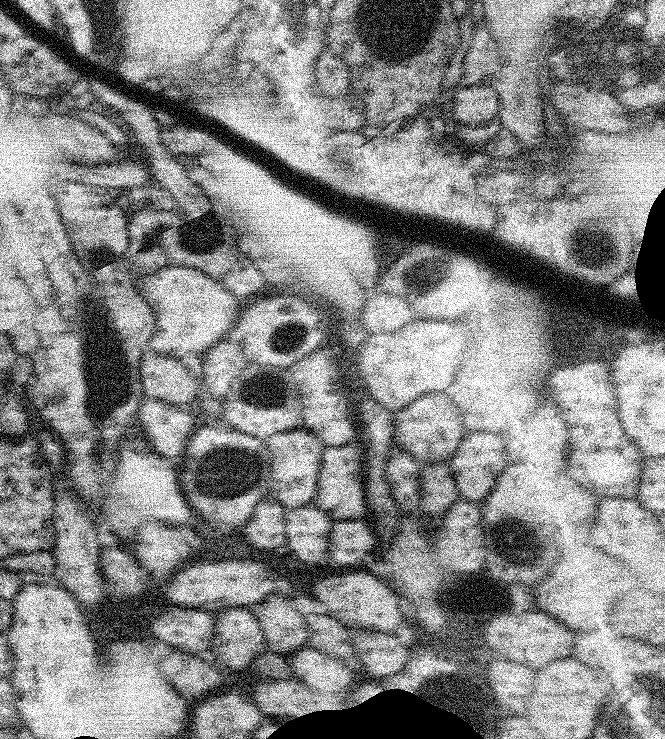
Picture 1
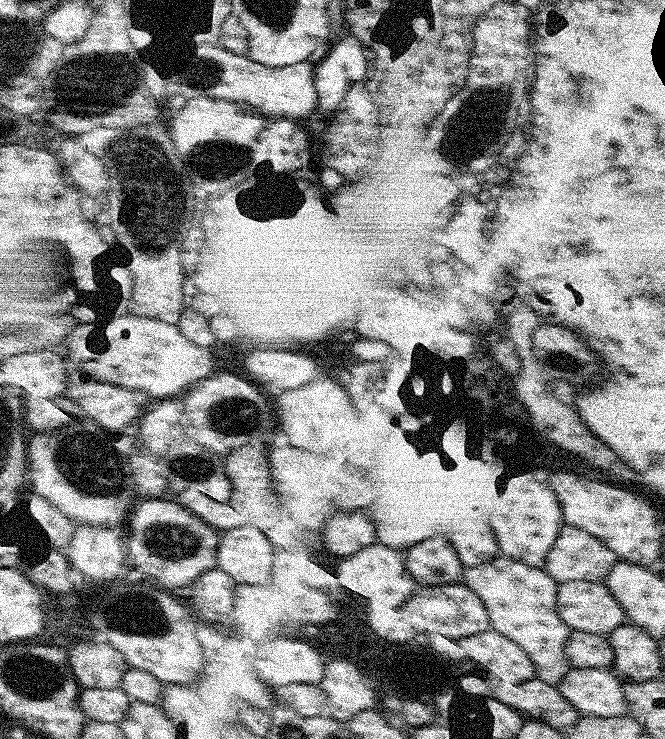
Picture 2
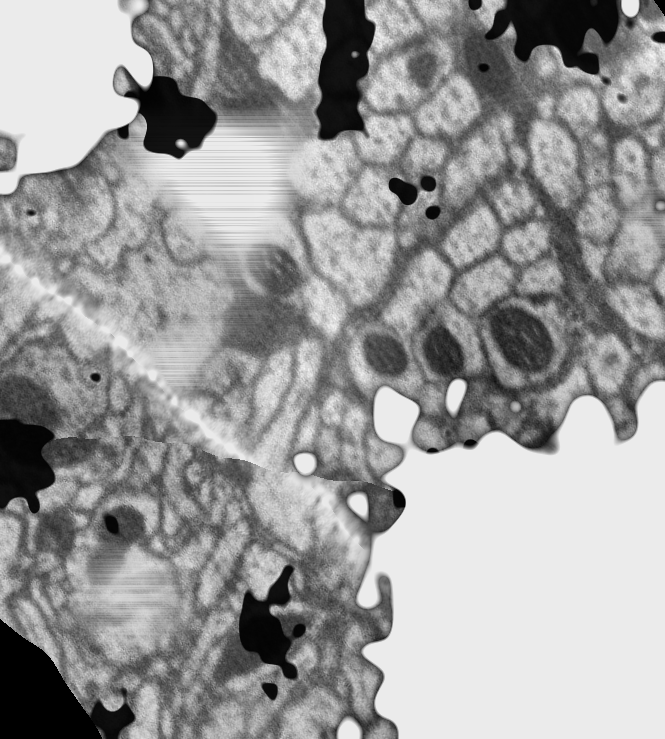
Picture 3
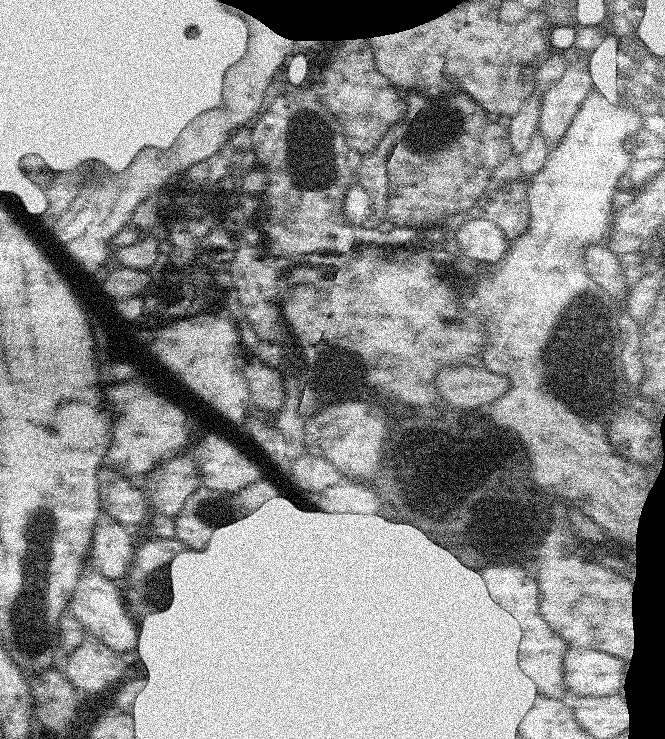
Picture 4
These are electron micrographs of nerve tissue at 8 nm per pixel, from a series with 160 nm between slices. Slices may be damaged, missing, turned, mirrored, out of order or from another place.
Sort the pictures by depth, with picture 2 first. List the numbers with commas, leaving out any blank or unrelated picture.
2, 3, 1, 4

